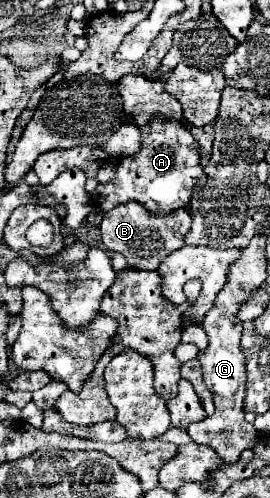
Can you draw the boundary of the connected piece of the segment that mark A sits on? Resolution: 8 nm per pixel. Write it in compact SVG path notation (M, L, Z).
M151 118L149 124L141 126L141 148L135 154L119 156L117 174L107 184L99 184L91 198L103 210L111 210L127 200L141 202L153 214L169 214L181 206L189 204L191 190L197 178L203 174L199 164L199 144L189 130L177 120L169 118Z

